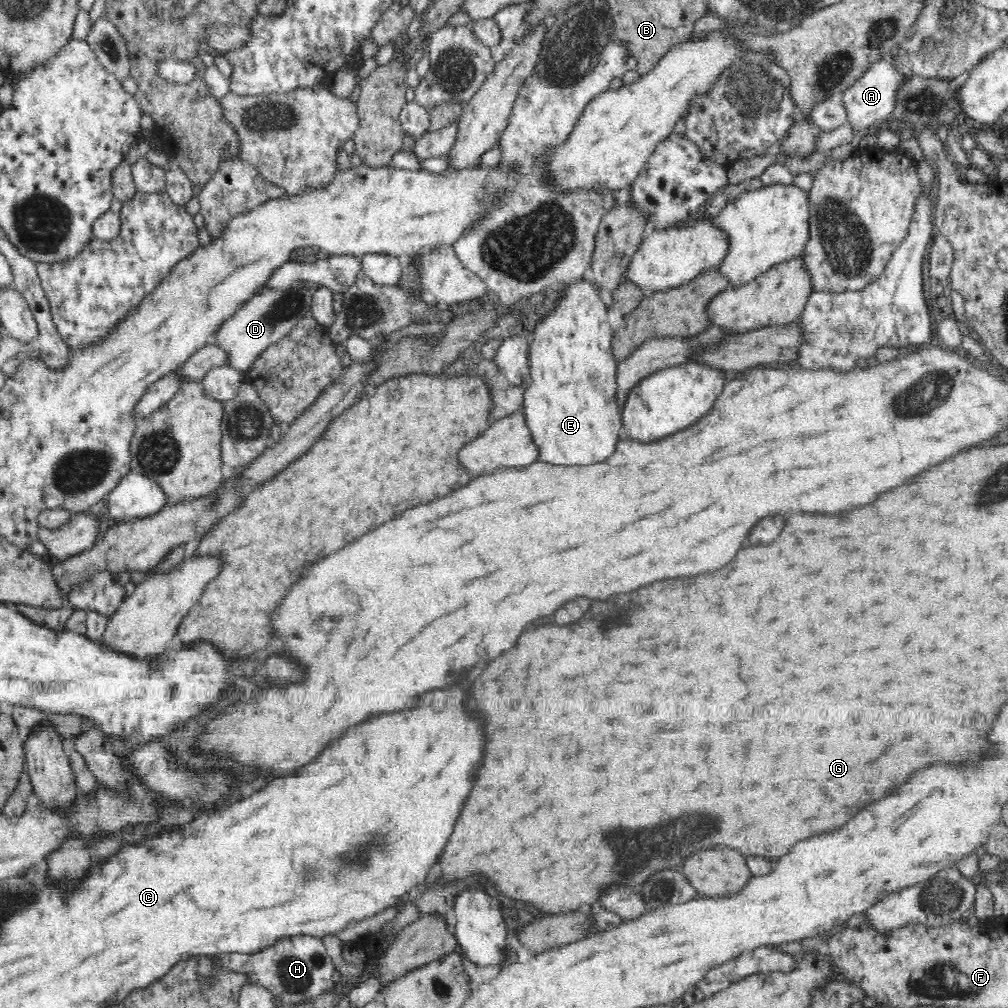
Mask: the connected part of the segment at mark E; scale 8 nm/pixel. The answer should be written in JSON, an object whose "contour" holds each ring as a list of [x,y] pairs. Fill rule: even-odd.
{"contour":[[[585,279],[573,281],[568,285],[562,300],[556,304],[554,312],[550,312],[547,318],[544,318],[535,328],[533,341],[530,342],[530,386],[526,388],[524,394],[523,411],[526,422],[534,443],[538,445],[540,451],[539,460],[554,466],[590,466],[600,464],[607,458],[610,458],[616,450],[616,444],[622,439],[623,431],[621,426],[621,408],[616,398],[617,390],[617,361],[612,352],[613,329],[607,319],[608,307],[602,302],[599,296],[599,289],[596,284],[586,281]]]}

